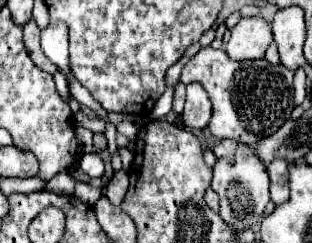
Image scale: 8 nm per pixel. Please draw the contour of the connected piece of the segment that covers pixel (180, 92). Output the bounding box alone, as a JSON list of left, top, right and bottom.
[172,81,186,113]

